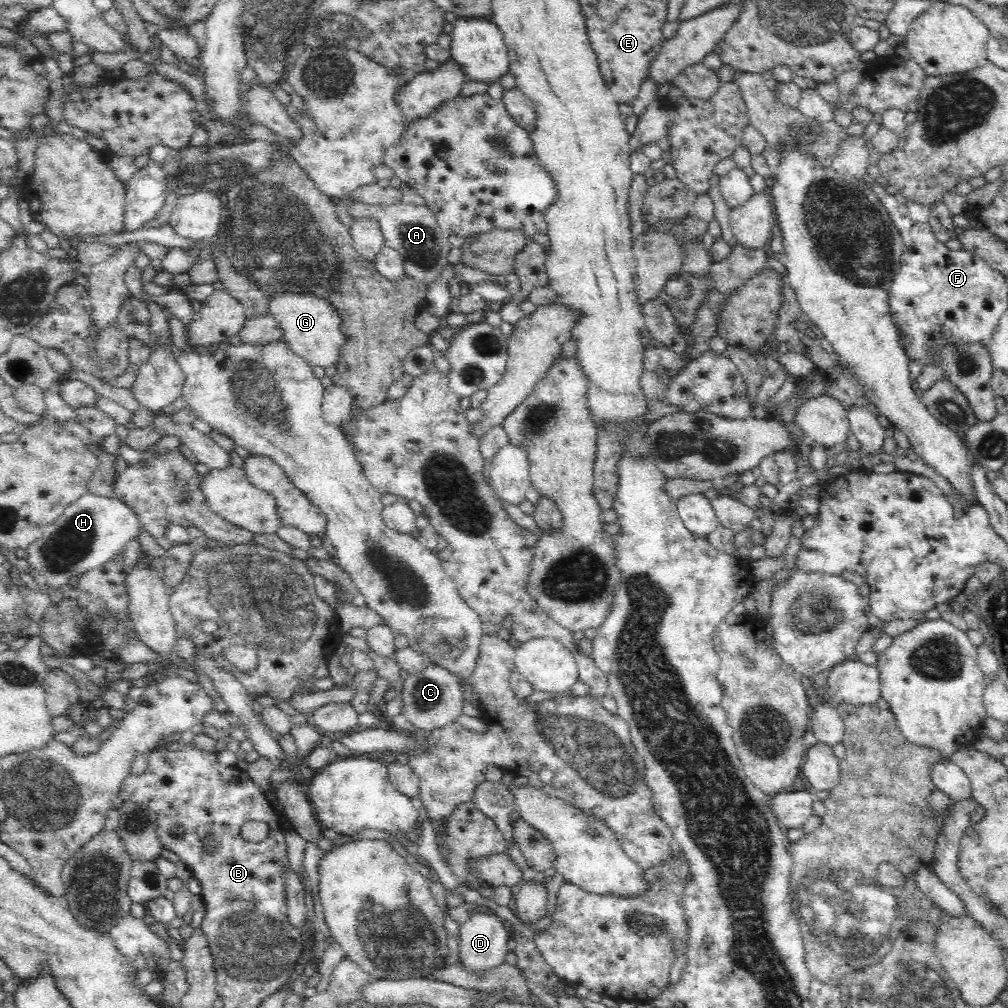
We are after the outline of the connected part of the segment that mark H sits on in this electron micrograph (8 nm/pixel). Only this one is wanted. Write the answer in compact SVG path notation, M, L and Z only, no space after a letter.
M87 491L86 494L67 506L56 522L52 522L45 527L42 538L26 548L25 559L30 562L31 576L40 584L42 592L48 592L50 588L62 590L62 586L75 582L81 574L98 568L98 566L112 560L116 554L121 554L129 541L136 540L139 537L141 528L138 517L122 499L93 495L90 491Z

